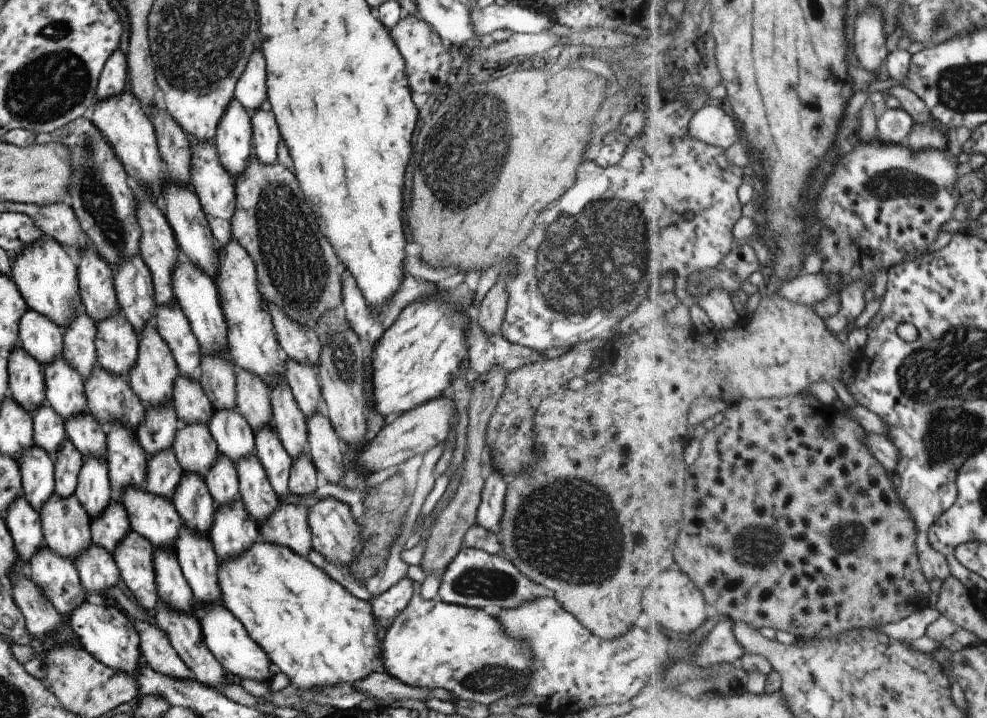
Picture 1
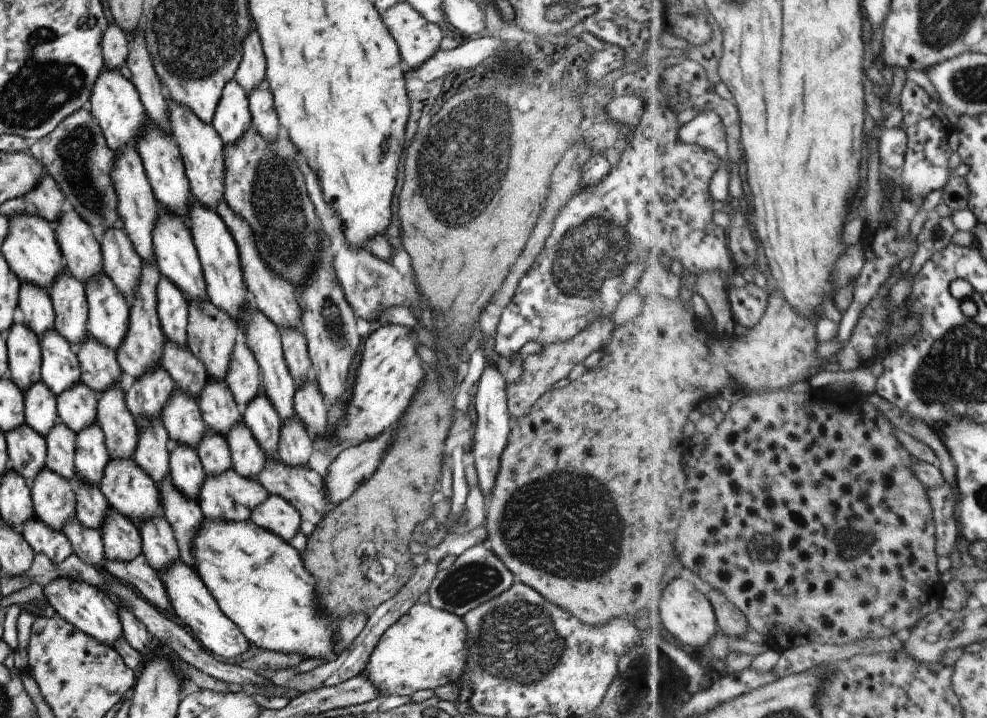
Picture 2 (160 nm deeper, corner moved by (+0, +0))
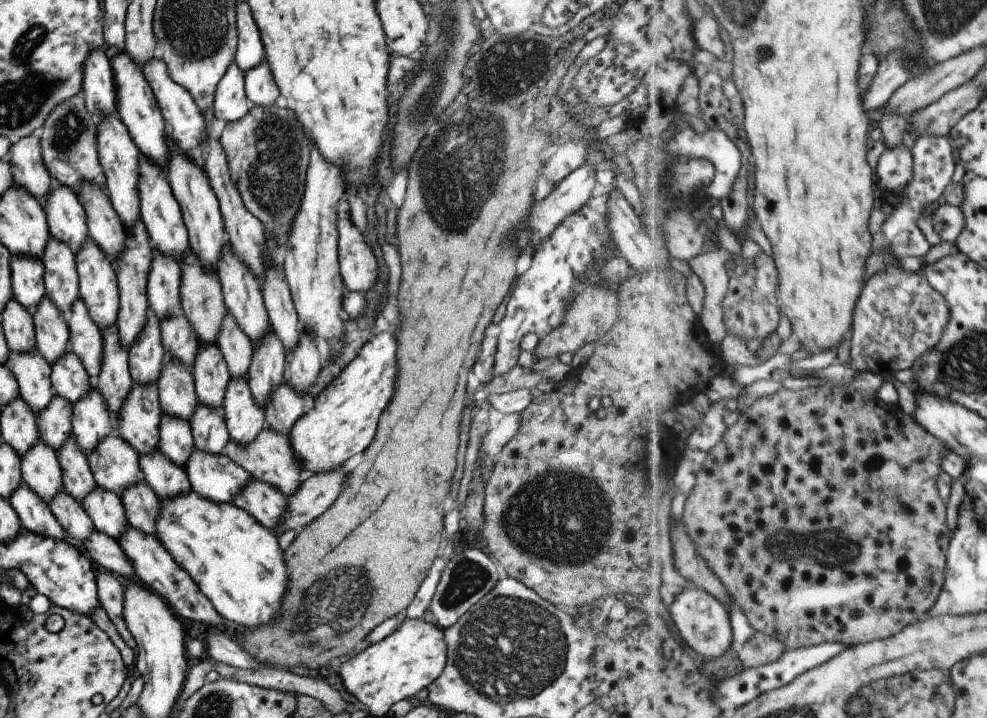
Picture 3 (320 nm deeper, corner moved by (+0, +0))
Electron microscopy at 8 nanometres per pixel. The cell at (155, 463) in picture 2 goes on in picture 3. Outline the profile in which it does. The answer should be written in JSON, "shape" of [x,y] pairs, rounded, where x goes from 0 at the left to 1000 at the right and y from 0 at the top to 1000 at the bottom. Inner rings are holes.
{"shape":[[[134,532],[119,572],[116,603],[128,613],[139,632],[149,632],[159,625],[163,575],[158,532]]]}

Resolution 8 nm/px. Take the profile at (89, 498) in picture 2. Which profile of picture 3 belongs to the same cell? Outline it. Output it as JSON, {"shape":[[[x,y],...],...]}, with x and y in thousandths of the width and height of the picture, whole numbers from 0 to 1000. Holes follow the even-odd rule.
{"shape":[[[70,606],[57,627],[63,660],[63,681],[78,699],[95,677],[87,632],[79,623],[76,609]]]}

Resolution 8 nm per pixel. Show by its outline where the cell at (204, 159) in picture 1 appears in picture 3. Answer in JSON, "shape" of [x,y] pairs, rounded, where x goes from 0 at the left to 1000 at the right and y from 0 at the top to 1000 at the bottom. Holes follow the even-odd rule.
{"shape":[[[153,79],[146,86],[143,97],[147,111],[150,114],[151,123],[154,125],[163,164],[169,173],[173,195],[180,203],[181,209],[188,214],[188,219],[203,227],[203,198],[205,192],[209,191],[211,184],[207,164],[203,153],[198,148],[194,132],[187,123],[173,111],[165,82]]]}

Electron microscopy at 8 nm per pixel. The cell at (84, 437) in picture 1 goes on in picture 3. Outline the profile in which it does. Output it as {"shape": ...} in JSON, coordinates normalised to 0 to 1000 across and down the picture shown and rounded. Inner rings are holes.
{"shape":[[[72,487],[66,489],[51,510],[51,540],[73,564],[90,542],[93,528],[86,518],[83,501]]]}

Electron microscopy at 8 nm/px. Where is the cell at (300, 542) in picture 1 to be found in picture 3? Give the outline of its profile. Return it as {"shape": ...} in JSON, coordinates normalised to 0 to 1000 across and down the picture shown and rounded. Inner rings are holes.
{"shape":[[[250,667],[236,692],[235,701],[276,741],[282,737],[282,724],[291,698],[292,692],[277,675]]]}

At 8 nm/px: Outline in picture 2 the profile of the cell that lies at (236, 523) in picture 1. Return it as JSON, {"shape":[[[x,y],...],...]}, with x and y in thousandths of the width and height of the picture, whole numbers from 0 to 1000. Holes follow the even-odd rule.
{"shape":[[[232,650],[219,662],[208,662],[198,698],[210,724],[247,726],[254,708],[268,696],[271,689],[272,685],[258,667],[242,663],[236,650]]]}

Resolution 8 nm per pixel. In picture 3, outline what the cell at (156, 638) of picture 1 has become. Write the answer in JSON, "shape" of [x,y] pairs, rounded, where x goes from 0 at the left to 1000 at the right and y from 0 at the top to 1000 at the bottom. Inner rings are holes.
{"shape":[[[99,795],[95,799],[97,813],[97,829],[101,844],[105,847],[110,864],[114,868],[117,877],[123,891],[137,908],[138,894],[127,872],[125,858],[125,809],[108,795]]]}

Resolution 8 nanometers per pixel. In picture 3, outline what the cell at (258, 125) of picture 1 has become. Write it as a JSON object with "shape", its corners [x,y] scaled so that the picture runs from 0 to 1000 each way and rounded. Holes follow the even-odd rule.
{"shape":[[[267,81],[247,100],[247,130],[254,145],[273,148],[283,142],[281,125],[272,86]]]}

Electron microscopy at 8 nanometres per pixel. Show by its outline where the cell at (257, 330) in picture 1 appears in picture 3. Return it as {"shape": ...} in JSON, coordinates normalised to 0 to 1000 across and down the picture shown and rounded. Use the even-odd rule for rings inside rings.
{"shape":[[[169,187],[169,192],[171,192],[171,201],[166,237],[188,315],[190,343],[196,347],[207,375],[218,380],[220,358],[226,338],[229,337],[220,274],[215,266],[203,227],[188,219],[188,214],[181,209],[180,203],[173,195],[171,187]]]}

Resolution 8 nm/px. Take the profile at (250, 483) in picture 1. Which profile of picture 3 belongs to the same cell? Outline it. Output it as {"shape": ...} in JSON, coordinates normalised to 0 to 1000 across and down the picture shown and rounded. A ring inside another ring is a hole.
{"shape":[[[249,524],[233,525],[223,565],[232,610],[244,621],[268,595],[267,574],[258,563]]]}

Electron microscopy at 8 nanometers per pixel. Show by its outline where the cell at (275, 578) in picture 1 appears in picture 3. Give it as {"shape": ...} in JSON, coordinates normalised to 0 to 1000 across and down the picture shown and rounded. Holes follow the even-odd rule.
{"shape":[[[195,681],[173,694],[160,695],[159,716],[156,727],[159,752],[214,838],[230,872],[242,870],[255,876],[280,859],[281,844],[289,825],[289,788],[281,749],[272,735],[264,733],[236,701],[210,696]]]}

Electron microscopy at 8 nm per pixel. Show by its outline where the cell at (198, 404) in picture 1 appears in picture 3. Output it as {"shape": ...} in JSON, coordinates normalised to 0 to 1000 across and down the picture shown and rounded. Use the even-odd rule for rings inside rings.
{"shape":[[[171,439],[164,443],[160,453],[167,497],[179,500],[193,515],[201,474],[191,447],[186,439]]]}

